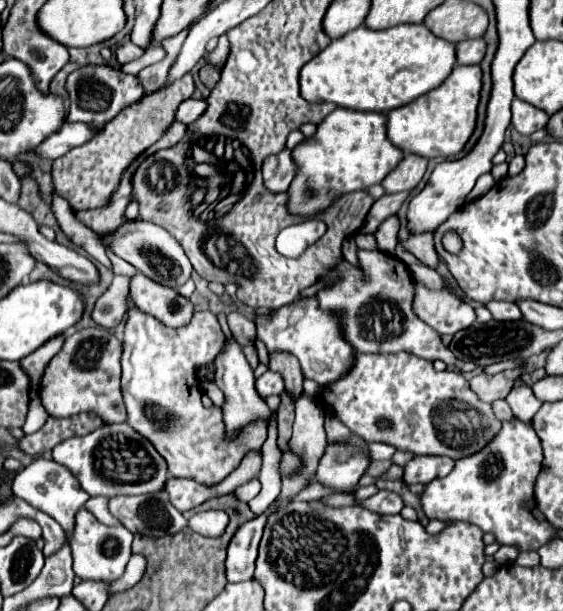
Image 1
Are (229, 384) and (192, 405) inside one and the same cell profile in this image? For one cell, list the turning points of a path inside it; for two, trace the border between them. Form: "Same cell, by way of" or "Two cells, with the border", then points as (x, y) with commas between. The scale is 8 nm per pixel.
Two cells, with the border (221, 407), (226, 432), (229, 437), (234, 437), (246, 424), (252, 423), (254, 420), (266, 419), (268, 421)

